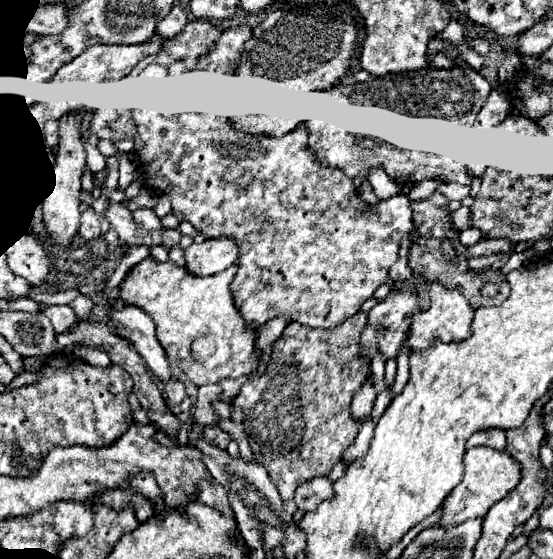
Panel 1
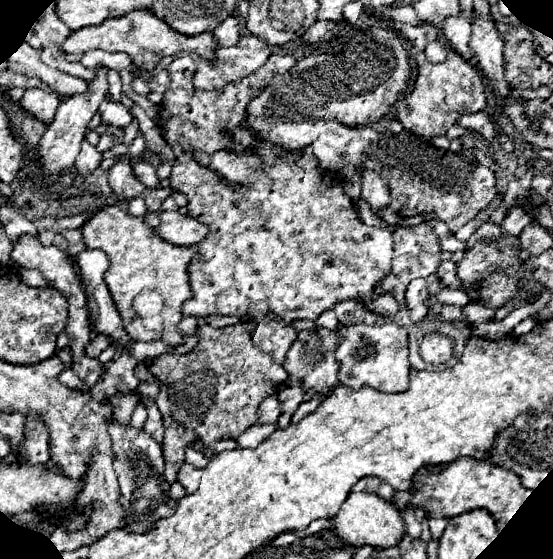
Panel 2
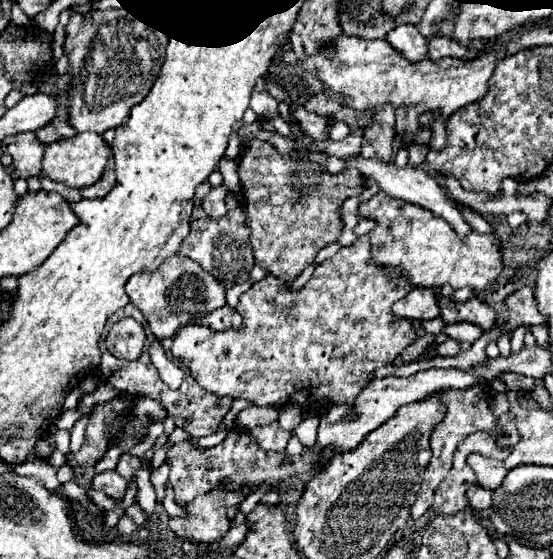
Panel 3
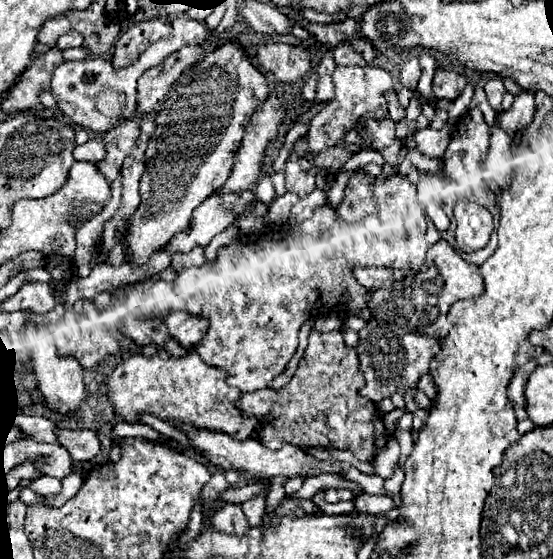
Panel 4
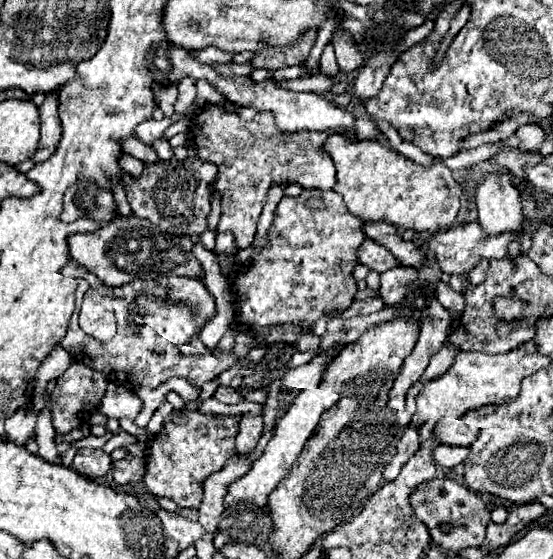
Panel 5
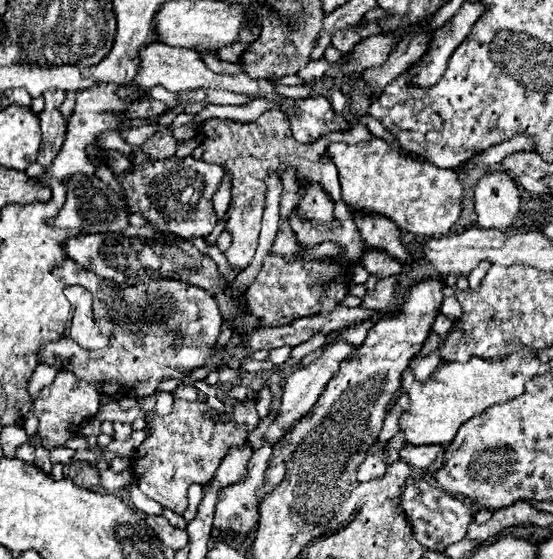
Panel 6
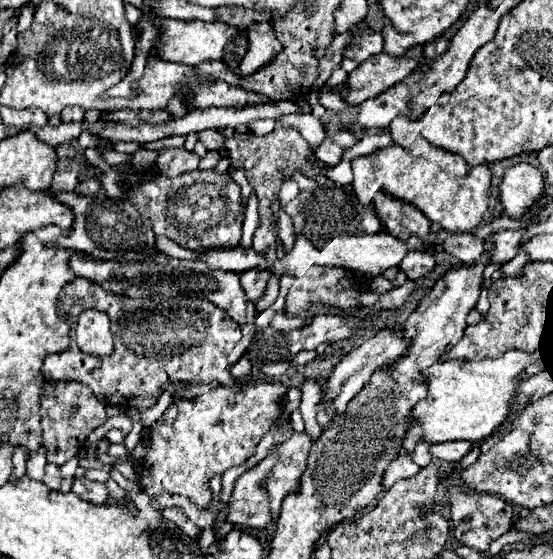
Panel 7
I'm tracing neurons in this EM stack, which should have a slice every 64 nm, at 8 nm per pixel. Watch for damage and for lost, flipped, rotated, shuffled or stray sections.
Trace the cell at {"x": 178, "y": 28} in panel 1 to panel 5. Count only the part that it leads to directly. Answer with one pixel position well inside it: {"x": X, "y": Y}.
{"x": 447, "y": 457}

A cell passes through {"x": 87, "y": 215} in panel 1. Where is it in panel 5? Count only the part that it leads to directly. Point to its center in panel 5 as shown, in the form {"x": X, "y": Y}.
{"x": 458, "y": 251}

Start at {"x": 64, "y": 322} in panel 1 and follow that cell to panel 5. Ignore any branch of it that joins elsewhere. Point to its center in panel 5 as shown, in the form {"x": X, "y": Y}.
{"x": 545, "y": 176}

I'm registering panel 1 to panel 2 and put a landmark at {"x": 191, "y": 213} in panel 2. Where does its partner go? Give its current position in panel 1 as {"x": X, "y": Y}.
{"x": 208, "y": 239}

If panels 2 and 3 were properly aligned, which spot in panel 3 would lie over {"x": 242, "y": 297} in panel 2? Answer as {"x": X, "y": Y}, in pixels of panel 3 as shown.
{"x": 321, "y": 287}

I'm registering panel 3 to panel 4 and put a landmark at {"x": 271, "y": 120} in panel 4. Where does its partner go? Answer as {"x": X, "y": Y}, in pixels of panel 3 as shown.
{"x": 292, "y": 501}

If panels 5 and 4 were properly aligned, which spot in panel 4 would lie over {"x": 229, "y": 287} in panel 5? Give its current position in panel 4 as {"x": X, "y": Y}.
{"x": 324, "y": 279}

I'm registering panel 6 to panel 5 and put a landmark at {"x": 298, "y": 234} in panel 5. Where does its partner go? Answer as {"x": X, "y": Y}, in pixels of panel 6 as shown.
{"x": 300, "y": 240}

